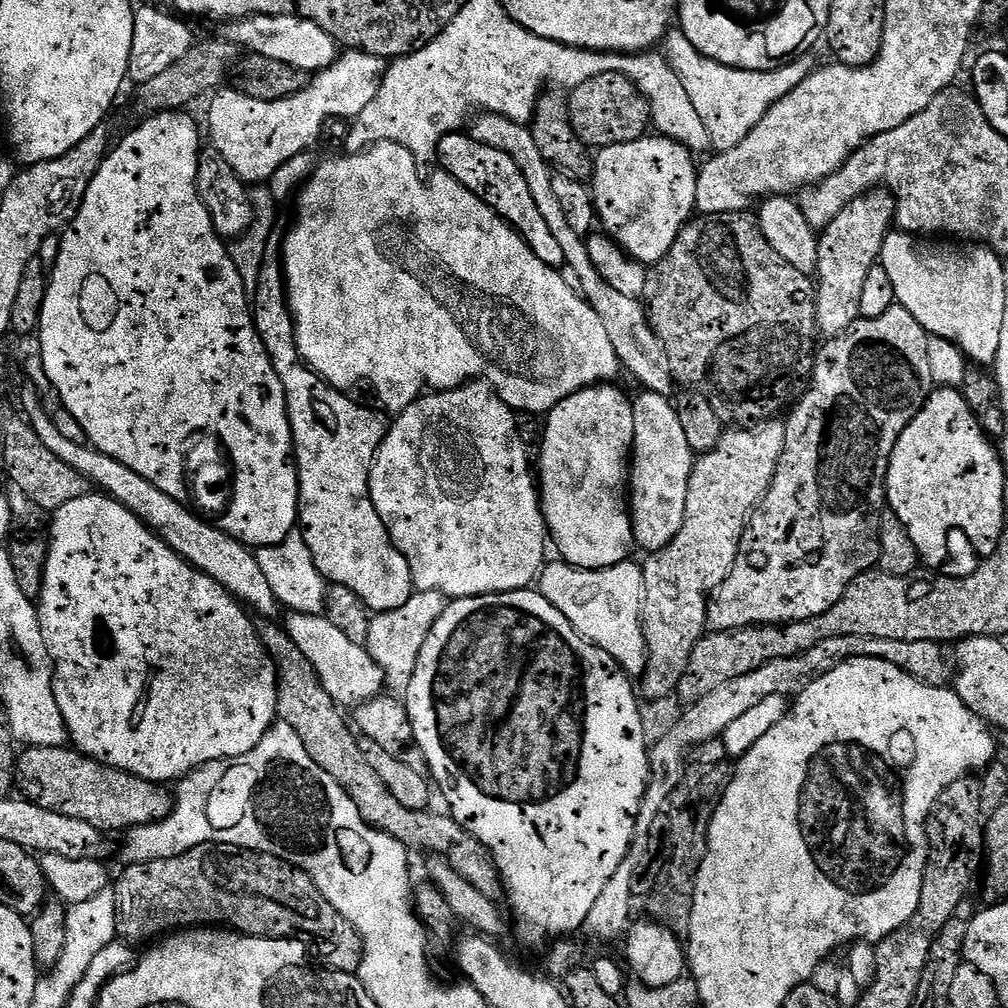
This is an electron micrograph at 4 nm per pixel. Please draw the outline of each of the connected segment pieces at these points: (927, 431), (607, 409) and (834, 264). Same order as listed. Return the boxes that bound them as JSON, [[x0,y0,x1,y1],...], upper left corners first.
[[886,387,1006,570],[538,382,634,568],[814,190,896,338]]

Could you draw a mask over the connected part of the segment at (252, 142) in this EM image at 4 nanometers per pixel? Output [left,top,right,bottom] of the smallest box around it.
[206,50,385,186]

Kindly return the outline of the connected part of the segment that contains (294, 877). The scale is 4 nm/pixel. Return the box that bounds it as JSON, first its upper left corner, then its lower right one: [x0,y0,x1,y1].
[115,844,364,973]

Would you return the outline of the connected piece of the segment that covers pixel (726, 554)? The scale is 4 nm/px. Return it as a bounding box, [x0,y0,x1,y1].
[642,418,786,701]

